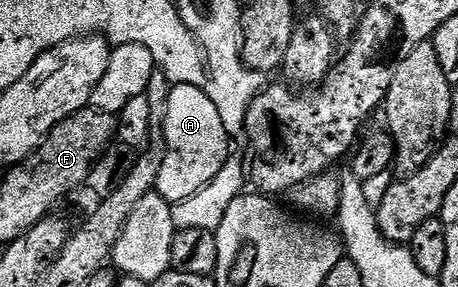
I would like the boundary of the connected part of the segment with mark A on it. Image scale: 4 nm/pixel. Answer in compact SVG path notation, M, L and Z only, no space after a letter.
M194 84L173 85L164 119L164 160L155 191L174 206L196 196L230 159L229 140L230 133L222 123L218 108L204 91Z

